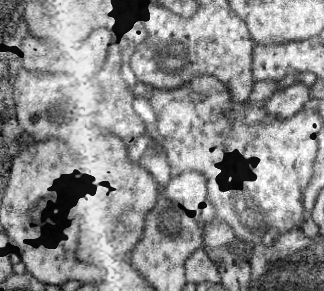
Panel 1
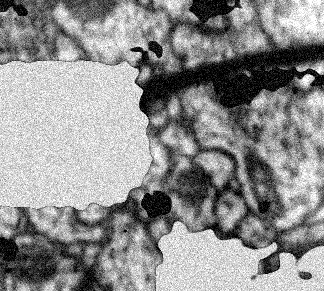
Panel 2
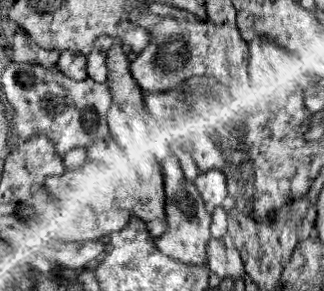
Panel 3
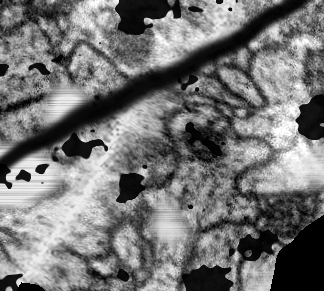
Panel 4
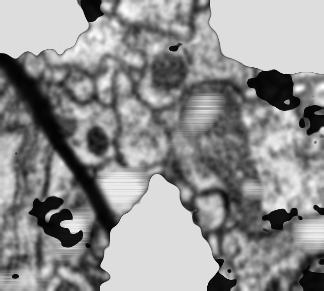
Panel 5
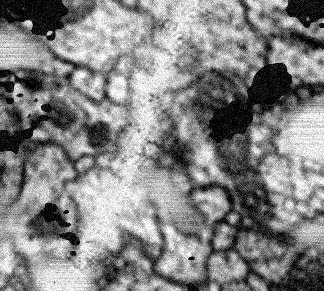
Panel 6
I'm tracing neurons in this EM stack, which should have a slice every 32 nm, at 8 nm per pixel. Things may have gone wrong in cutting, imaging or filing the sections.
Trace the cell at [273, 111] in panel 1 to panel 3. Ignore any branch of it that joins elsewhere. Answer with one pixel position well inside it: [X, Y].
[320, 96]

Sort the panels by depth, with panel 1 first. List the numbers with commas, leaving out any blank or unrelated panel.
1, 4, 2, 6, 3, 5

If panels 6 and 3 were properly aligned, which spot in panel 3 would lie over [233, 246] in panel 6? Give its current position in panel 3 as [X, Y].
[230, 238]

